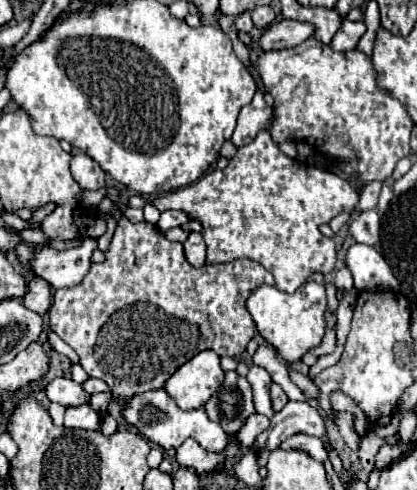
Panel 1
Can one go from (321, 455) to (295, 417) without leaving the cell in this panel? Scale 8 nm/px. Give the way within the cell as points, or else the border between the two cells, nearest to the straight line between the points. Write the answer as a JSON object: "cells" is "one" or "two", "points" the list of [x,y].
{"cells":"two","points":[[280,447],[280,445],[287,438],[290,438],[293,434],[308,434],[309,436],[322,437]]}

